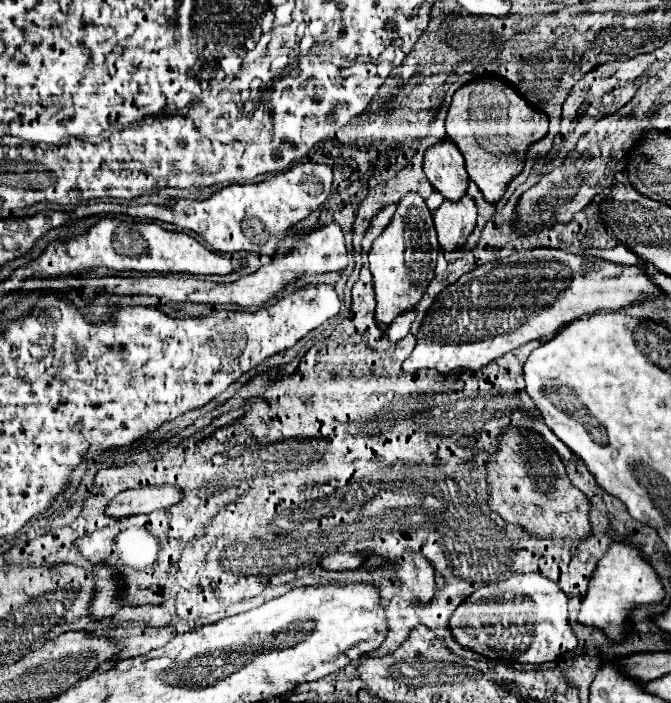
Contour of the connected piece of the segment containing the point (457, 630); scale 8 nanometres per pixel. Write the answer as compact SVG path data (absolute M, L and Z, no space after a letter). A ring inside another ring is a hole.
M518 574L502 583L488 583L476 589L458 609L454 611L454 625L450 623L448 629L458 645L480 653L482 657L498 655L498 659L508 663L520 665L544 665L552 663L560 653L572 651L578 647L578 637L568 621L568 595L550 579L539 574Z

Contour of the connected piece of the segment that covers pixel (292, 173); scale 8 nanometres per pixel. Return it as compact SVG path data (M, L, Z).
M296 163L288 171L272 175L252 185L228 185L214 191L208 199L174 199L172 205L144 205L144 217L174 223L194 231L216 251L252 251L272 255L286 231L318 209L332 185L332 167L324 163Z

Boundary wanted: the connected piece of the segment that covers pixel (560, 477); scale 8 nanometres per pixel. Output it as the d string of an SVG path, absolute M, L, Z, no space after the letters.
M512 427L496 437L498 445L496 451L488 455L486 461L486 481L488 481L488 507L492 513L500 515L504 523L514 523L524 527L524 531L536 539L552 539L552 541L584 541L592 537L592 525L590 525L590 511L592 503L590 499L572 485L568 479L566 467L560 459L560 455L554 451L552 445L544 441L544 437L536 431L518 429Z

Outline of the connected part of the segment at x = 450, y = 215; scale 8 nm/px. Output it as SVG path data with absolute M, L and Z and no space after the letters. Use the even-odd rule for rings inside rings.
M462 195L456 203L444 199L434 211L434 227L442 249L460 247L476 225L476 205L470 195Z

